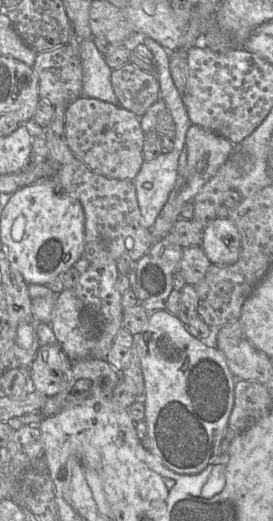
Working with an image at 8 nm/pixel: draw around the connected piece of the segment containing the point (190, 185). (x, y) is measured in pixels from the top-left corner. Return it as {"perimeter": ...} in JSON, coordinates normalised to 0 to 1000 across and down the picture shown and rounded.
{"perimeter":[[[700,240],[689,248],[678,284],[685,288],[685,319],[674,330],[652,336],[612,388],[568,428],[542,440],[571,464],[626,443],[641,426],[659,418],[667,395],[681,388],[707,384],[744,357],[791,334],[802,322],[864,288],[864,280],[824,263],[722,240]]]}

